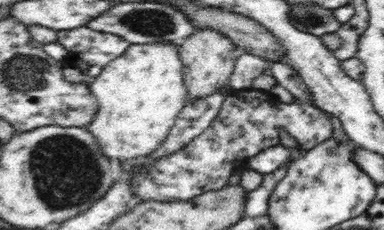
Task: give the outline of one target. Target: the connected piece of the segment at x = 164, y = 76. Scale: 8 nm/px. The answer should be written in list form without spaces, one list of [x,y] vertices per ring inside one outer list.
[[[163,41],[163,43],[130,44],[127,51],[109,62],[101,73],[86,83],[88,90],[97,101],[97,113],[86,127],[96,139],[98,148],[111,161],[130,163],[152,154],[169,135],[175,125],[179,113],[188,102],[182,74],[182,59],[178,54],[179,43]]]

